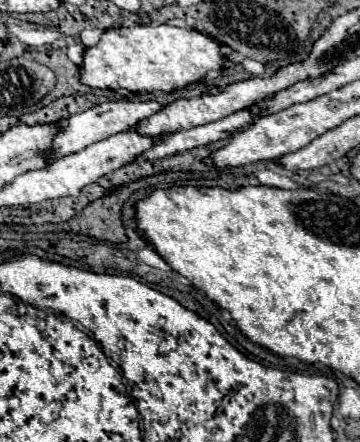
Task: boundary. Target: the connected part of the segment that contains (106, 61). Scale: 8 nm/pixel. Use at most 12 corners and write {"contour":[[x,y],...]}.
{"contour":[[136,24],[86,48],[90,88],[174,92],[222,70],[202,32]]}

